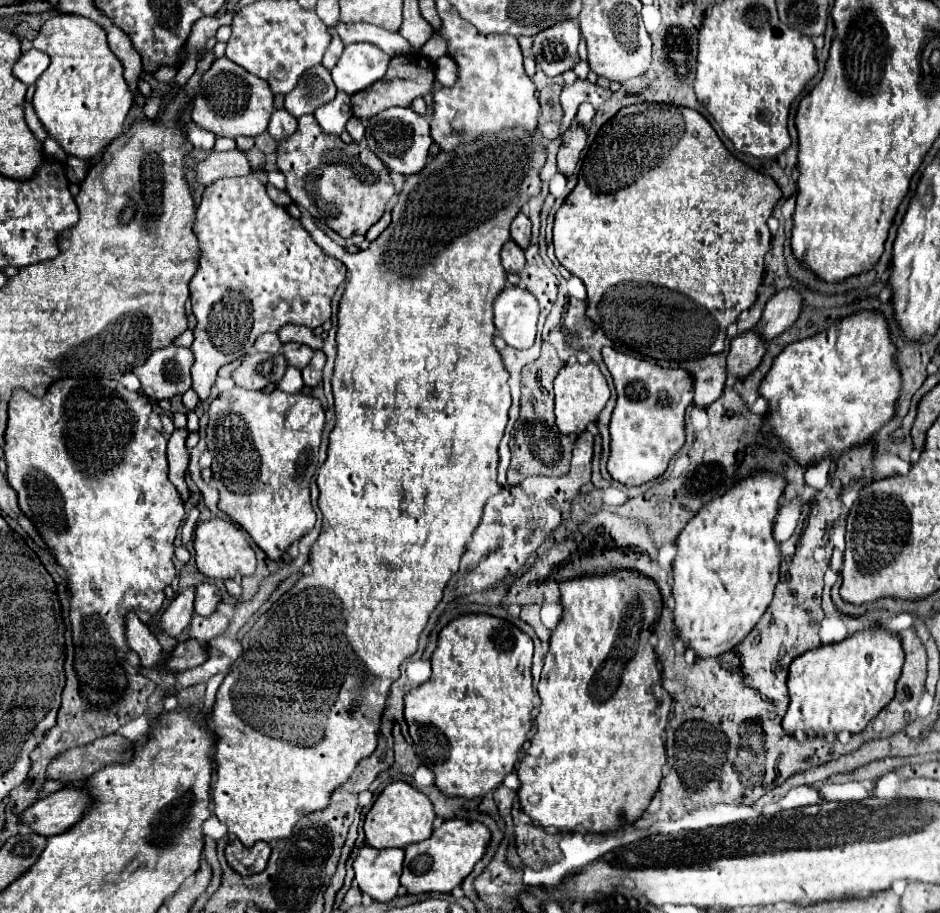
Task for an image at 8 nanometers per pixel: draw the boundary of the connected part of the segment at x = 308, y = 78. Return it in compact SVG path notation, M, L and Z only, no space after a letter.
M322 64L312 66L308 72L300 76L298 86L286 94L284 108L300 118L304 114L314 114L314 110L326 102L330 102L336 96L336 86L330 78L330 70L326 70Z

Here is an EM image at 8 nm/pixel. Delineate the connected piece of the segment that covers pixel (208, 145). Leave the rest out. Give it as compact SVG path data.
M190 122L186 126L186 136L192 142L194 148L202 148L202 150L212 150L214 148L214 140L216 136L210 130L204 130L200 126L196 126L194 122Z

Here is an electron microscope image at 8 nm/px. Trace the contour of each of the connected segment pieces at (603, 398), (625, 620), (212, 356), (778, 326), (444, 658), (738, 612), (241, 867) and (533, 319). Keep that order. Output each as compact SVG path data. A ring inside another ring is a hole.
M588 362L586 366L582 364L572 364L564 366L560 374L554 380L554 414L556 414L556 426L562 434L582 434L590 422L596 422L598 414L606 406L610 398L610 388L606 384L604 374L594 362Z
M618 572L612 576L582 576L576 580L568 580L560 586L562 592L562 608L564 616L558 624L558 628L552 632L550 638L550 650L544 658L544 670L542 678L538 682L538 696L540 696L540 714L536 718L536 734L530 740L530 748L520 760L520 766L516 770L520 788L518 788L518 798L520 798L520 808L524 814L530 816L534 826L550 828L554 826L556 830L568 830L574 832L574 828L582 826L590 834L608 834L608 830L620 830L624 826L634 824L648 808L650 800L654 798L658 784L662 780L662 766L666 762L664 756L664 742L662 742L662 732L666 728L668 716L670 716L670 706L672 698L670 694L662 688L660 684L660 670L656 668L656 656L652 646L648 644L650 638L650 628L658 618L658 606L660 606L660 592L652 580L636 576L636 572Z
M254 174L220 178L210 184L204 190L196 214L198 218L194 230L200 240L202 256L198 262L198 272L190 280L190 302L198 320L190 348L196 358L192 366L192 388L204 402L210 396L210 388L214 386L220 366L244 358L260 334L278 332L286 324L316 328L330 320L330 302L336 288L346 278L346 268L342 262L326 256L320 246L314 244L300 220L292 218L286 208L268 198L264 184Z
M792 288L780 290L766 302L756 332L760 334L762 340L770 342L796 322L800 310L802 310L802 296Z
M466 614L442 628L438 648L432 654L432 676L412 690L406 700L406 720L416 754L434 772L434 784L444 796L478 798L496 790L518 762L518 752L532 728L532 638L512 622L486 614Z
M752 476L752 480L744 480L744 484L730 488L720 500L706 504L680 532L672 570L672 596L676 602L672 616L676 636L686 648L696 652L696 658L720 656L736 648L752 632L772 602L780 566L780 546L772 538L772 526L782 498L780 492L784 492L784 480L780 480L780 476Z
M232 840L226 846L228 864L242 876L252 876L252 874L262 872L266 868L268 858L270 858L268 842L260 842L260 844L254 844L252 848L246 848L238 840Z
M506 286L494 302L494 324L508 346L530 348L538 322L536 298L520 286Z

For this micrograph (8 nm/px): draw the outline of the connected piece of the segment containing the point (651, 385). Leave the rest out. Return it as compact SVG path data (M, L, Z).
M614 348L602 350L602 360L614 378L614 386L618 390L618 400L612 412L610 422L610 458L608 472L616 482L626 486L640 486L664 474L672 456L684 444L684 412L692 404L692 376L682 368L660 368L646 360L638 360L634 356L622 354Z

